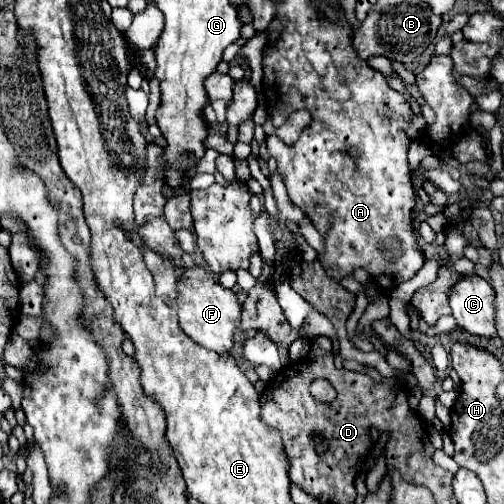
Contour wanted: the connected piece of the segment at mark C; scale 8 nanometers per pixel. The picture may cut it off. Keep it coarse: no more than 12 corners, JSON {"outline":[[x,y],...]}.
{"outline":[[478,275],[450,291],[456,323],[496,337],[494,289]]}

